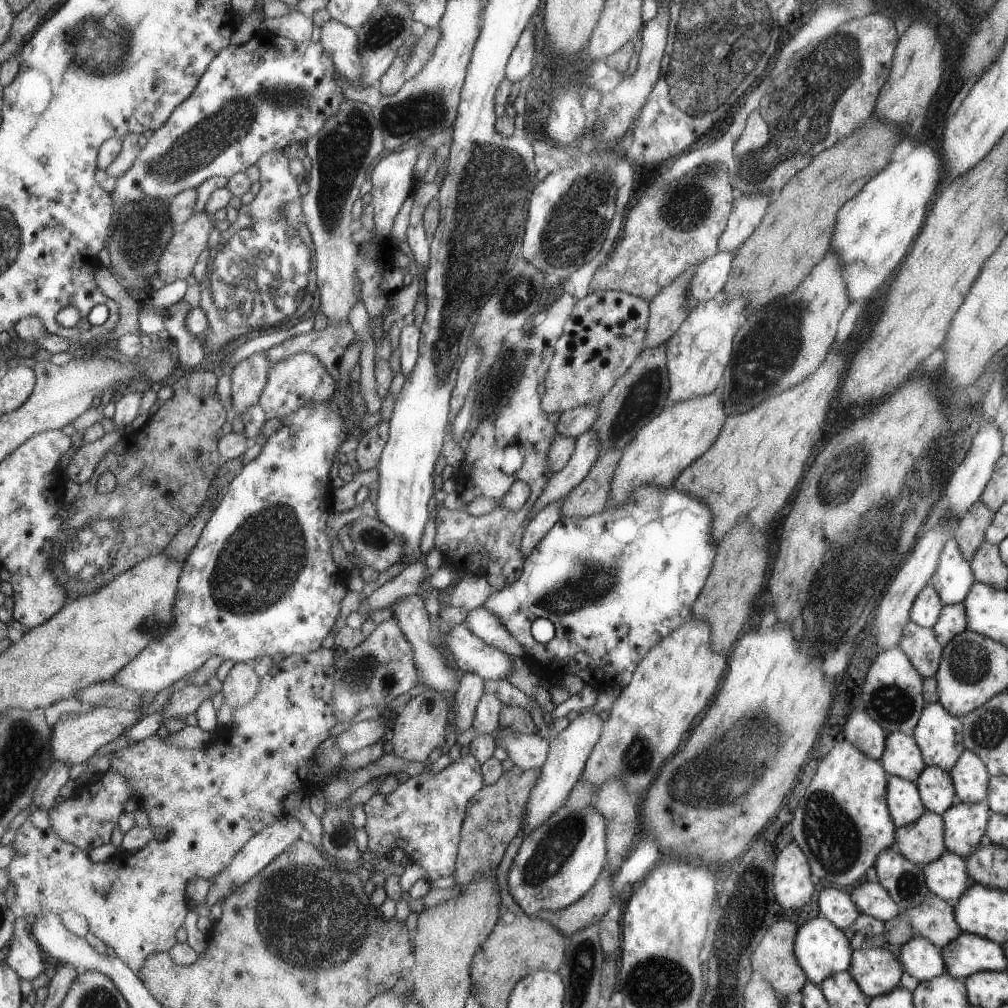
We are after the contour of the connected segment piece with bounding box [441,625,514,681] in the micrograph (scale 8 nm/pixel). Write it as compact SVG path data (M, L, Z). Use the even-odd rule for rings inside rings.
M454 625L442 642L454 658L461 674L477 674L486 680L507 680L512 674L512 656L488 646L466 625Z

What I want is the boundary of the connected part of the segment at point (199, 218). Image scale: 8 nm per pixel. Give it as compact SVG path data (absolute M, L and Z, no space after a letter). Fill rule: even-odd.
M196 209L180 230L175 230L158 265L157 274L165 284L184 280L192 274L192 268L200 252L206 248L213 228L214 222L210 220L210 216L204 210Z

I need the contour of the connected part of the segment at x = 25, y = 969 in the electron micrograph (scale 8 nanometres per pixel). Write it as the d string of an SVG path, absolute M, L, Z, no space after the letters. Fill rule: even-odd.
M18 918L13 941L10 942L9 952L5 960L18 970L22 978L28 981L36 980L47 962L42 954L43 948L35 938L33 930L28 930L28 920Z

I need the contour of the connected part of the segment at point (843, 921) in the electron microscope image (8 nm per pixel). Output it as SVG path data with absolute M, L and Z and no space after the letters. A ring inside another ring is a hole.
M824 888L820 892L818 907L821 916L830 919L843 931L854 924L854 920L860 916L858 907L852 902L851 893L843 892L838 888Z

